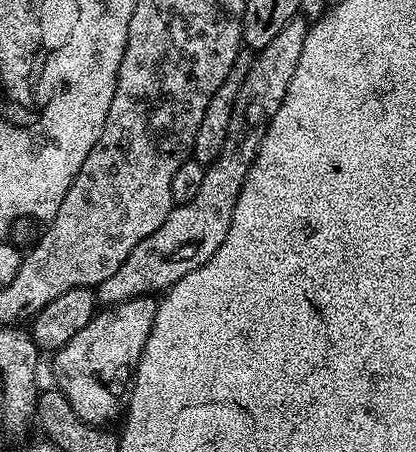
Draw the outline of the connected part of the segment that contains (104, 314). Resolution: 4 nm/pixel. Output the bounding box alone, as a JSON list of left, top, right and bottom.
[53,295,158,425]

